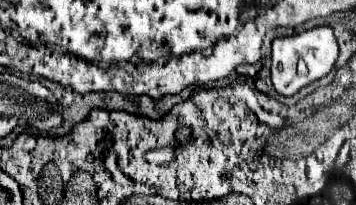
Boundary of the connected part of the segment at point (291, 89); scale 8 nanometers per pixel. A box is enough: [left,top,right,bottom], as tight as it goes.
[272,26,338,96]

